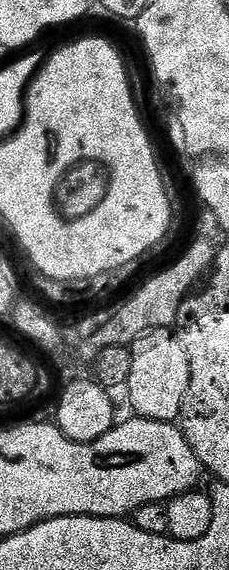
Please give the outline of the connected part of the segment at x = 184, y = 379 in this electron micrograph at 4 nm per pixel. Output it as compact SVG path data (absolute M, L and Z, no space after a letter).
M172 328L144 333L130 348L131 373L127 384L132 412L143 419L176 422L191 383L189 353Z

